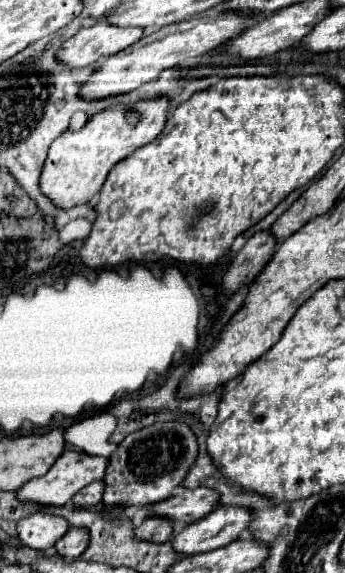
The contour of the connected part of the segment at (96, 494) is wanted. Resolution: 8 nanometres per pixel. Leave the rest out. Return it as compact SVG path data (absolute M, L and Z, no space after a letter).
M94 480L92 484L88 484L88 486L84 486L84 490L80 490L80 492L76 492L74 494L74 498L72 498L72 502L76 504L76 506L96 506L96 504L100 504L102 502L102 494L104 494L104 480Z

